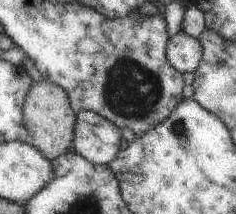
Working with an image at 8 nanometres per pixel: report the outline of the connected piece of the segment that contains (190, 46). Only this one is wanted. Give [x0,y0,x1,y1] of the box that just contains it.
[165,31,202,74]

